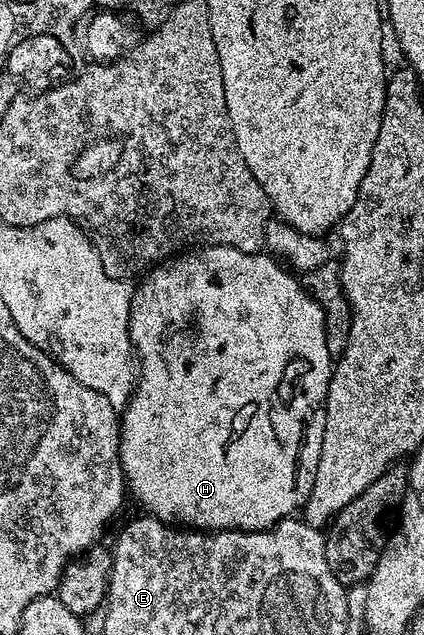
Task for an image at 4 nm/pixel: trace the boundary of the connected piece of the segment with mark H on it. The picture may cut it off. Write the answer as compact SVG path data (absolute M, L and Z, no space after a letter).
M201 246L188 254L178 254L144 273L143 279L133 288L133 301L131 302L131 314L129 315L129 333L131 334L135 359L139 365L139 379L136 388L133 390L133 396L129 399L129 404L123 409L123 413L119 418L121 426L119 472L120 475L125 477L128 495L132 499L134 496L141 503L140 511L161 520L164 524L188 526L193 530L207 532L263 532L281 520L290 519L296 513L293 511L296 508L298 511L309 496L309 491L315 478L315 470L319 466L319 454L323 450L323 430L325 429L325 399L329 389L329 379L333 377L335 363L334 357L330 356L327 350L327 334L325 333L323 310L319 306L319 302L315 302L313 297L305 291L302 281L277 257L268 255L264 251L244 252L227 246L215 246L214 248Z

